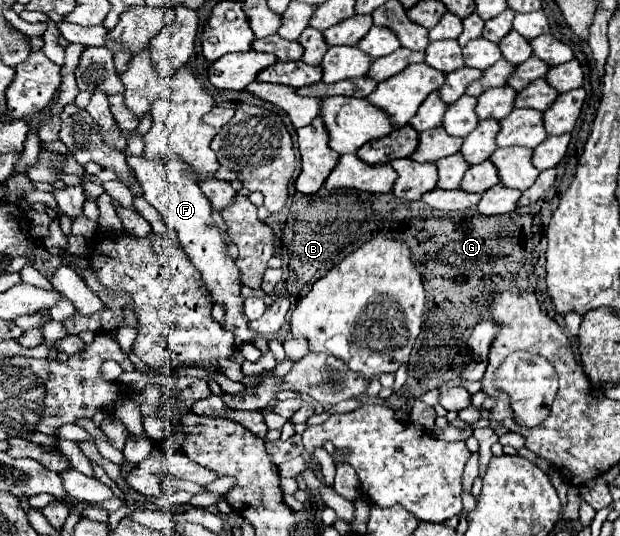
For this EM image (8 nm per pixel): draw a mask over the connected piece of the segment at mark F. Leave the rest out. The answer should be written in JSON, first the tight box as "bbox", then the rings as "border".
{"bbox":[128,156,256,341],"border":[[[132,156],[128,158],[128,164],[144,190],[144,200],[162,214],[170,230],[176,232],[182,252],[200,272],[210,302],[224,306],[222,326],[231,330],[242,341],[252,338],[256,332],[250,330],[248,320],[244,318],[244,300],[240,296],[240,270],[226,250],[222,230],[212,220],[212,208],[208,206],[208,198],[200,194],[196,182],[188,182],[188,178],[184,178],[184,170],[180,170],[180,162],[176,162],[176,158],[166,158],[164,162],[148,162],[142,156]]]}

